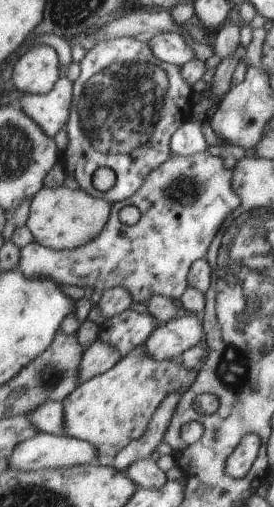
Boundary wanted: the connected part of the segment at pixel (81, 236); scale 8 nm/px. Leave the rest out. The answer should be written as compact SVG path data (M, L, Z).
M44 186L30 203L27 228L33 235L33 241L44 247L60 251L78 249L102 233L104 225L110 219L111 209L109 201L102 197L92 197L80 188Z

